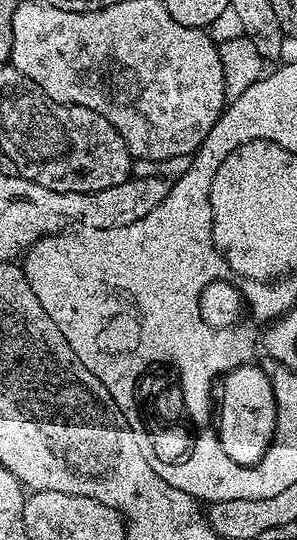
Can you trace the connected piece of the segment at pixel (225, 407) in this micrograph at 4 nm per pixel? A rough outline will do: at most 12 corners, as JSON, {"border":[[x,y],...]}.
{"border":[[258,366],[232,369],[217,429],[244,464],[264,455],[275,406]]}

